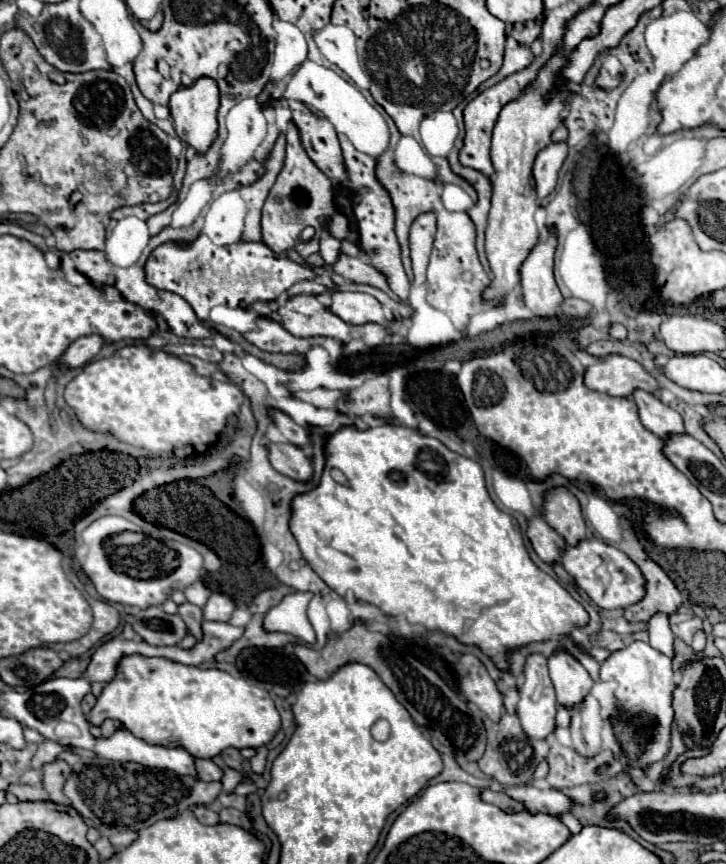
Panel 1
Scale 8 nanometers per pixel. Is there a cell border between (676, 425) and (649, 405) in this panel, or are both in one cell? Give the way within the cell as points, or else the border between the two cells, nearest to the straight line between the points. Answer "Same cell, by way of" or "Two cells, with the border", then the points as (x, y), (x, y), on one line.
Same cell, by way of (663, 414)

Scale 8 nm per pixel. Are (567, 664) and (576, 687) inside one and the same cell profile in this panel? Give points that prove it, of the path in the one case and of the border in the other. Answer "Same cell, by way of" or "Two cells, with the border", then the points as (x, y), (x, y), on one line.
Same cell, by way of (571, 676)

